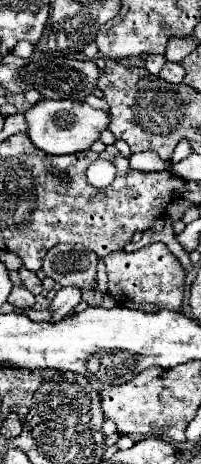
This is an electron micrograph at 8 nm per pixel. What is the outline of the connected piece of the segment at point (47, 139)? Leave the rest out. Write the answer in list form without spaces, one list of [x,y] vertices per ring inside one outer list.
[[[40,100],[24,114],[24,118],[28,124],[28,138],[46,154],[74,154],[88,150],[110,122],[110,116],[106,112],[78,100]]]

